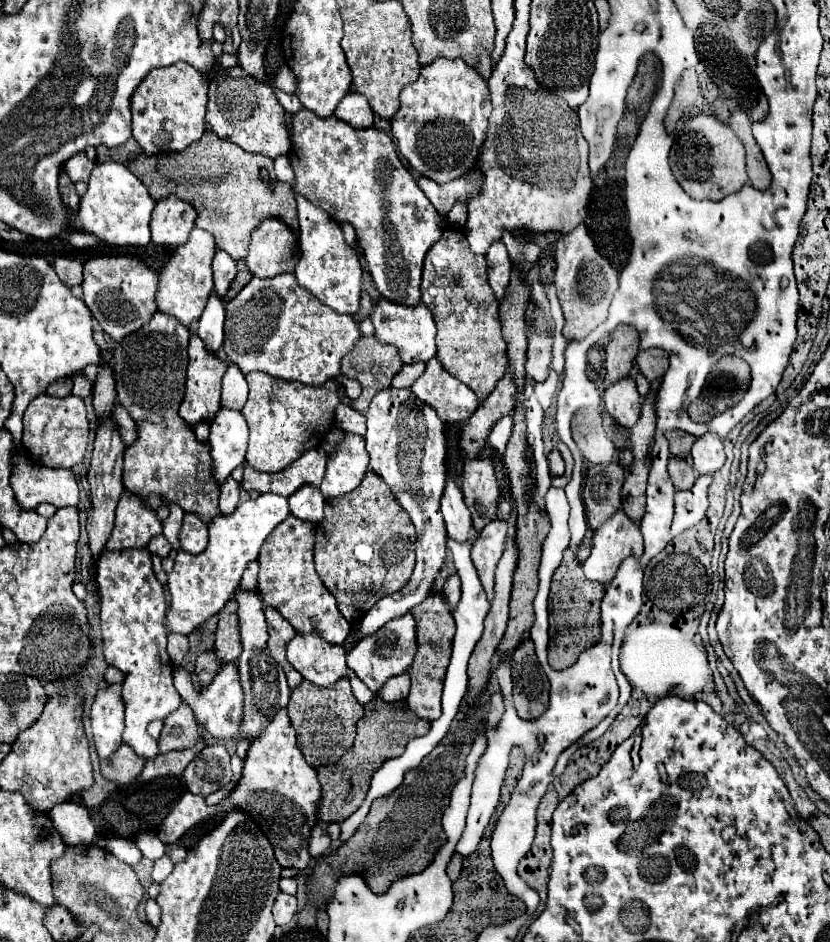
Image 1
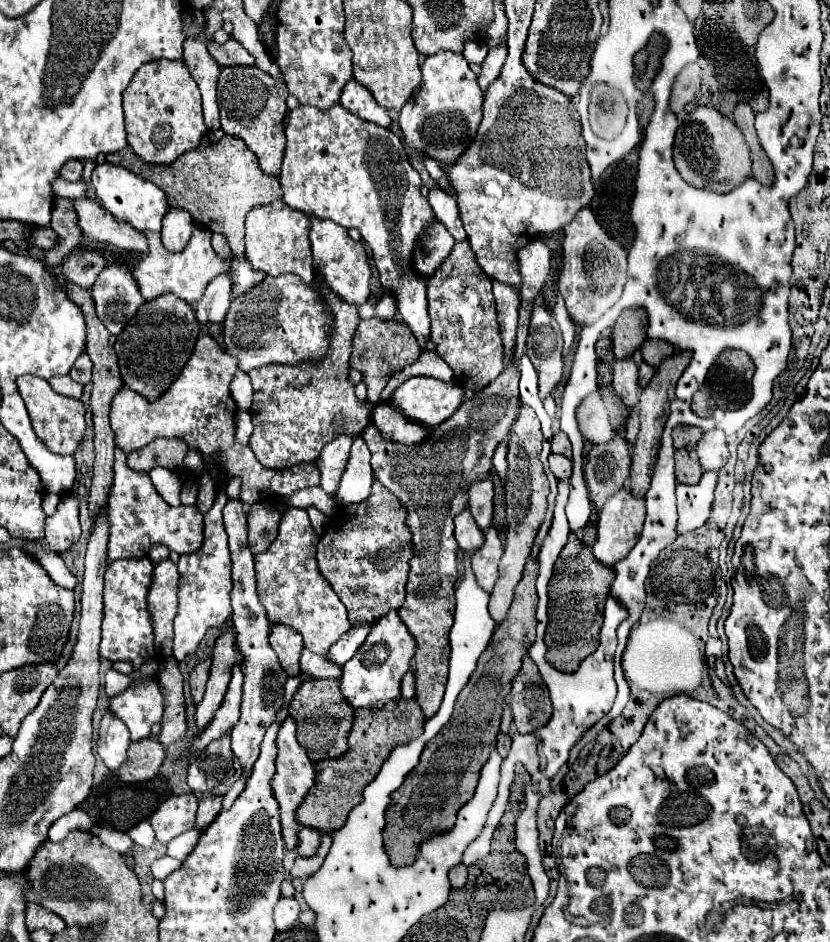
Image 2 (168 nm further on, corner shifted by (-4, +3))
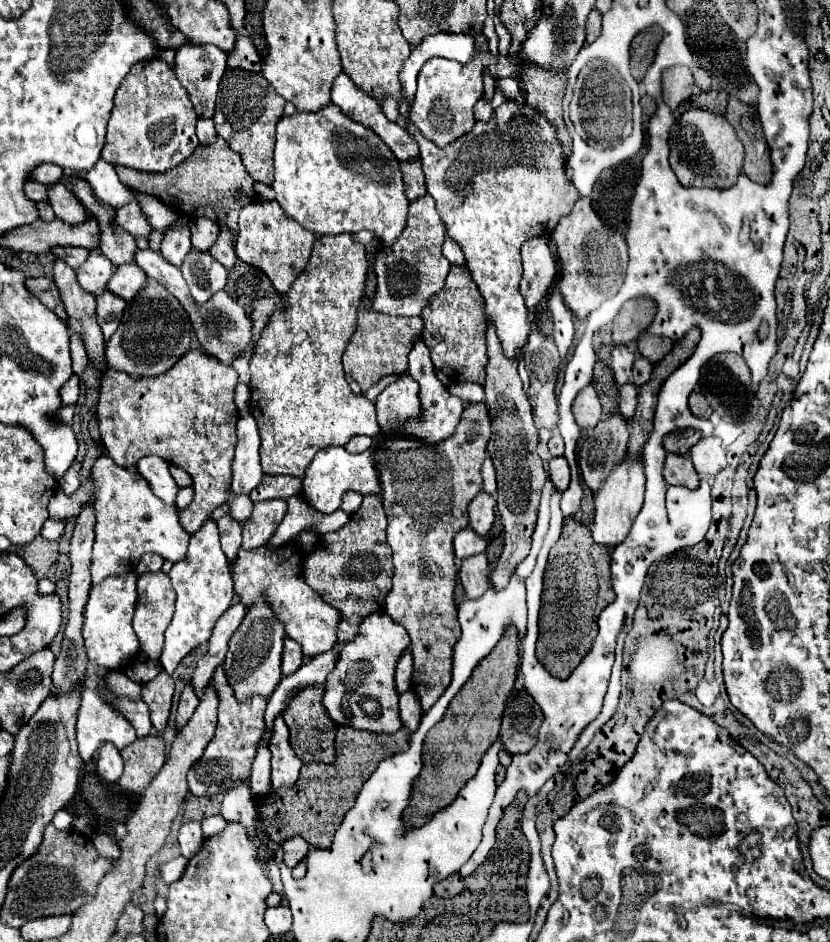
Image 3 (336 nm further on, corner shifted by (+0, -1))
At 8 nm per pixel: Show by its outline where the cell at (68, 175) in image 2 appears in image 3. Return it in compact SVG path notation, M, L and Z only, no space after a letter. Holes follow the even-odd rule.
M44 163L44 165L36 167L32 179L36 179L36 181L40 181L40 183L44 183L44 185L50 187L50 185L60 183L60 181L62 181L62 175L64 175L62 167L58 167L58 165L50 165L50 163Z

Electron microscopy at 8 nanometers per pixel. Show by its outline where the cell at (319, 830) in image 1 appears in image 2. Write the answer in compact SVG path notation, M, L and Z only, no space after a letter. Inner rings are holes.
M302 827L298 831L298 845L296 845L296 851L300 857L310 857L316 853L320 845L320 833L312 827Z

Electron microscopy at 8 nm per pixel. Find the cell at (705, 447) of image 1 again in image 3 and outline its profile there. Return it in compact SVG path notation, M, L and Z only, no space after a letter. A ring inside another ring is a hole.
M704 437L690 449L690 459L700 475L716 475L726 467L726 451L718 437Z

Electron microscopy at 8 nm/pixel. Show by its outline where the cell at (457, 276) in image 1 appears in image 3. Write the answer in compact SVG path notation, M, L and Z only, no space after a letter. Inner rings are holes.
M452 265L446 277L446 285L440 293L432 295L428 305L424 307L422 315L424 329L422 337L424 343L430 347L430 359L442 373L448 375L450 381L474 381L484 383L486 379L486 309L484 297L480 295L476 283L470 279L470 271L466 265Z

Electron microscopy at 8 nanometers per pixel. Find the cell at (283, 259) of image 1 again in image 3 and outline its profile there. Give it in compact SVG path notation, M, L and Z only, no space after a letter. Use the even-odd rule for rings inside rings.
M276 201L250 203L240 211L238 223L240 223L240 233L236 241L236 255L244 263L260 269L272 281L276 291L286 293L298 279L298 275L306 271L316 235L300 227L300 223L296 223L292 217L284 215L282 207Z

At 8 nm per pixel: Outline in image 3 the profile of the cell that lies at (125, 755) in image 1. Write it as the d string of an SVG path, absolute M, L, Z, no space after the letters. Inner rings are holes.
M148 735L136 739L132 745L122 749L124 773L120 777L120 787L140 793L156 777L166 761L164 739L158 735Z

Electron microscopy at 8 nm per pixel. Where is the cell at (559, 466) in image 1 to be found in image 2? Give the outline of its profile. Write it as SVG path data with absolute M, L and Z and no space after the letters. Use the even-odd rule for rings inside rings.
M550 455L550 471L556 475L556 479L570 479L572 477L572 461L564 455Z

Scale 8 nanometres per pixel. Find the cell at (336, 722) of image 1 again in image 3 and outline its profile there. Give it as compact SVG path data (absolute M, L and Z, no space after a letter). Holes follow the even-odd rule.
M306 687L300 693L294 695L294 699L290 701L290 705L284 711L284 721L290 729L290 745L296 751L296 755L304 761L304 763L334 763L336 761L336 749L334 749L334 737L338 731L338 725L330 719L324 703L324 687Z

